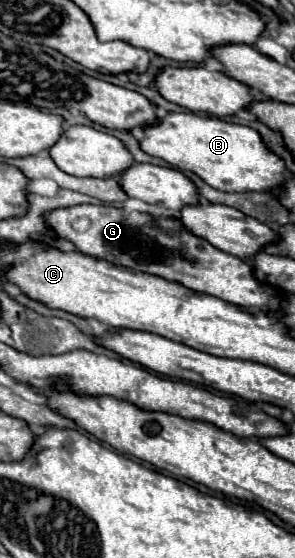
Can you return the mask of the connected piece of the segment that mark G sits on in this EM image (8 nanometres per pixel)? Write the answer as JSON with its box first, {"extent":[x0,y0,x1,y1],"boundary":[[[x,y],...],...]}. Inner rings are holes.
{"extent":[46,205,278,311],"boundary":[[[78,205],[50,211],[46,219],[50,219],[50,227],[58,231],[60,239],[72,241],[74,247],[86,255],[118,263],[134,271],[158,275],[174,283],[182,283],[192,291],[202,291],[206,295],[226,299],[228,303],[234,303],[238,307],[260,307],[264,311],[278,309],[278,293],[270,287],[262,287],[252,277],[252,269],[246,261],[212,247],[208,241],[192,233],[188,233],[186,245],[186,241],[182,241],[180,237],[180,229],[184,227],[172,217],[152,217],[150,213],[140,213],[132,217],[124,209],[112,205]],[[80,219],[88,219],[86,229],[78,227]]]}

